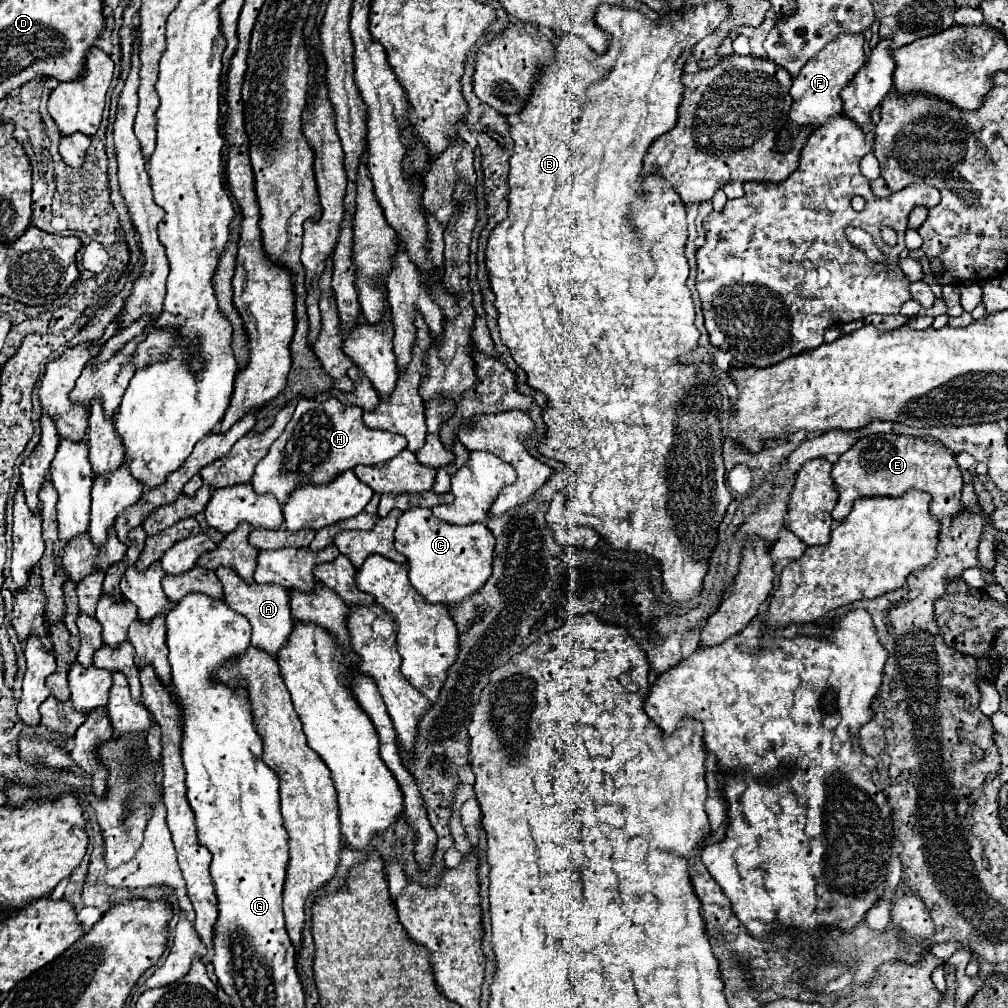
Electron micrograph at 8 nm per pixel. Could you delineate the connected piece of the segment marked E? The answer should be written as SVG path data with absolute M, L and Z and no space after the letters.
M880 433L858 439L856 445L842 453L840 459L832 465L832 479L840 493L838 503L832 511L832 517L838 523L844 521L858 497L900 497L908 489L928 491L932 495L930 513L940 521L962 511L962 473L958 469L956 455L950 449L944 449L944 445L940 445L940 441L936 441L934 437Z

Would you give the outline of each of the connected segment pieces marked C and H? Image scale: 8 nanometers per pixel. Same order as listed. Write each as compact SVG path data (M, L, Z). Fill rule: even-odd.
M414 507L400 515L394 547L404 553L410 563L408 577L412 587L430 603L460 603L476 593L492 573L492 531L482 523L448 525L436 519L428 507Z
M330 397L324 403L314 399L300 399L284 433L274 441L268 455L256 465L252 487L256 493L272 493L284 505L298 485L324 485L340 473L356 465L378 465L390 461L406 447L398 433L368 429L362 421L362 409L356 405L342 405Z

